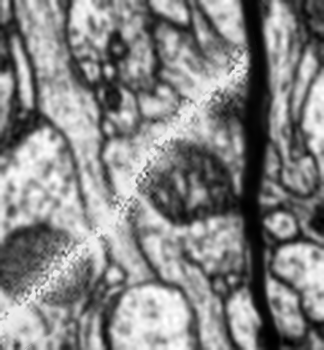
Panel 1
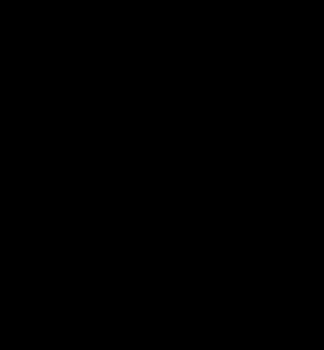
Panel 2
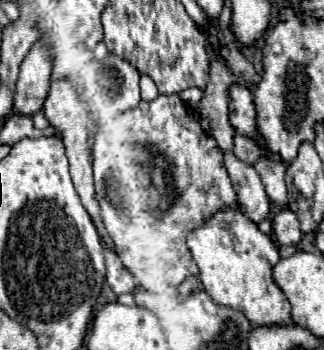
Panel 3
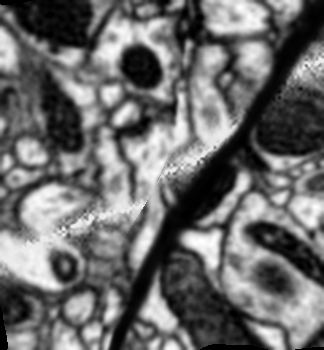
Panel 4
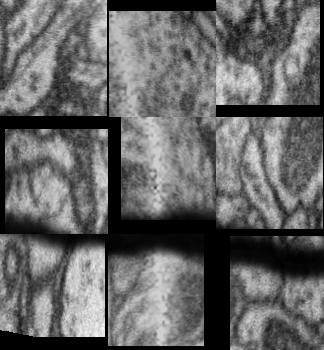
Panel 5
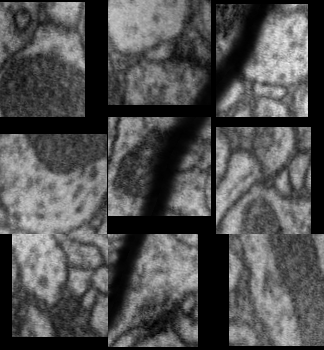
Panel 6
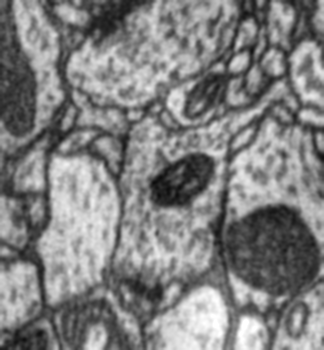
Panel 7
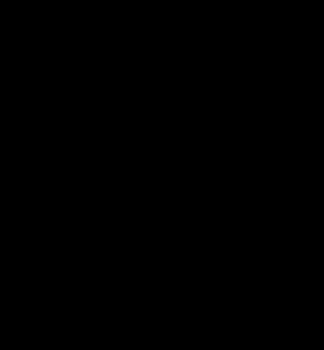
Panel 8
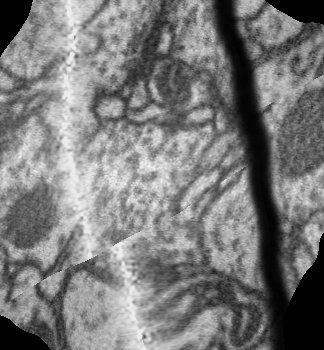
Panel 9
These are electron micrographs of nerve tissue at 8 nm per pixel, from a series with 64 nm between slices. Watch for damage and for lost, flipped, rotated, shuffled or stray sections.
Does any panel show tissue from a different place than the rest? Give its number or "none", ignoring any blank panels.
4

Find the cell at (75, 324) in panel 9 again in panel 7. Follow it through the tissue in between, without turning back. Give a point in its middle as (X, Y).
(183, 345)

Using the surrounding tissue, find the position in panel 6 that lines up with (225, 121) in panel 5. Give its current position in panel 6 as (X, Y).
(171, 238)

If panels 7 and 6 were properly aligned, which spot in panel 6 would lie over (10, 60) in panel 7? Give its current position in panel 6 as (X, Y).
(299, 283)

